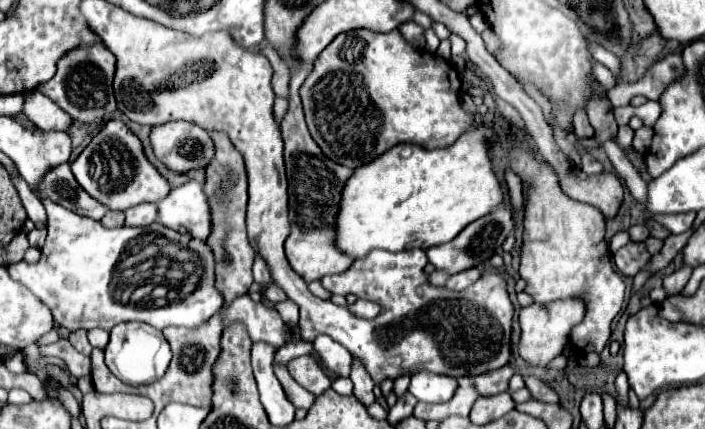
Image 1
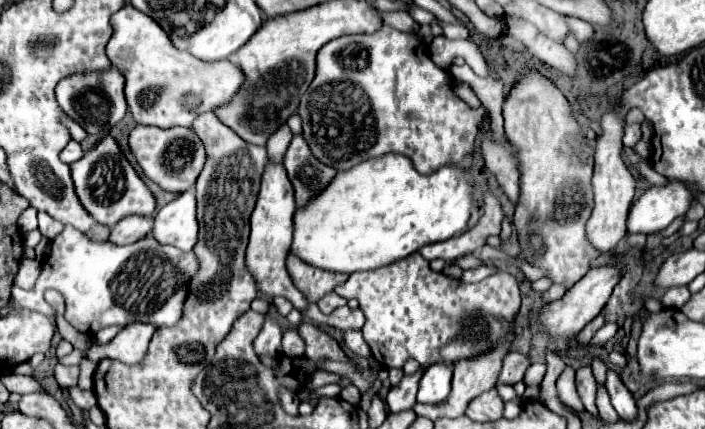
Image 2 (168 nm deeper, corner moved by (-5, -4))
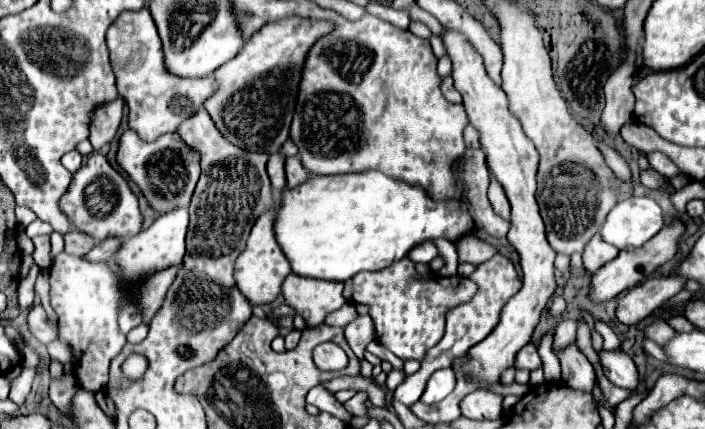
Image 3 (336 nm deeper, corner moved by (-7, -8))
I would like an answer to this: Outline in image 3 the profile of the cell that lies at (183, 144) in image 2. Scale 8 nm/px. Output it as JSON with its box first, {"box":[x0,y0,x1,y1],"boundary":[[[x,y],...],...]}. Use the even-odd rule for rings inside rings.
{"box":[118,130,200,214],"boundary":[[[126,130],[120,138],[118,164],[130,174],[158,214],[170,212],[178,206],[188,206],[200,178],[200,154],[184,144],[176,132],[164,134],[154,142],[144,142],[134,130]]]}

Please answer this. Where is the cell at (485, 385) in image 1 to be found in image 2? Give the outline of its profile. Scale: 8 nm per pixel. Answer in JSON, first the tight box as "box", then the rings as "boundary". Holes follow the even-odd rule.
{"box":[500,352,530,384],"boundary":[[[510,352],[506,358],[504,358],[504,366],[502,366],[502,372],[500,372],[500,382],[504,384],[516,384],[520,380],[524,380],[524,374],[530,366],[530,356],[526,354],[520,354],[520,352]]]}

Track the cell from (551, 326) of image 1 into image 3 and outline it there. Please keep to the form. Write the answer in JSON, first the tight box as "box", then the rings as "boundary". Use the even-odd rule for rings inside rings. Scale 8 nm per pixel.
{"box":[590,222,684,304],"boundary":[[[674,222],[672,226],[664,226],[660,230],[660,234],[656,234],[656,238],[648,240],[640,250],[620,250],[620,254],[604,264],[600,270],[596,270],[592,274],[592,280],[590,280],[590,302],[594,304],[602,304],[602,302],[608,302],[608,300],[614,300],[620,292],[628,290],[628,288],[634,288],[636,284],[640,284],[644,278],[648,278],[658,266],[666,264],[668,260],[674,258],[676,254],[676,242],[678,242],[678,236],[684,232],[684,224],[682,222]]]}

